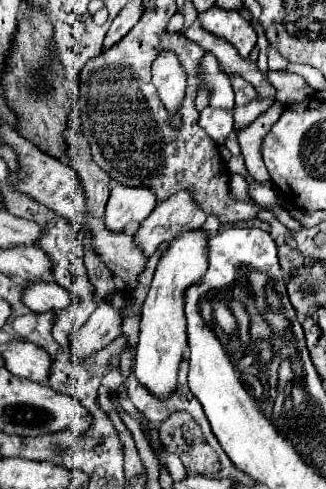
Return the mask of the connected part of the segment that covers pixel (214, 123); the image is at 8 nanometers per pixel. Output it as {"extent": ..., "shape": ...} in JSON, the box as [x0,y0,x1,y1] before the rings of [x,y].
{"extent":[200,111,232,145],"shape":[[[200,111],[200,127],[204,127],[218,145],[222,145],[232,131],[232,111]]]}

